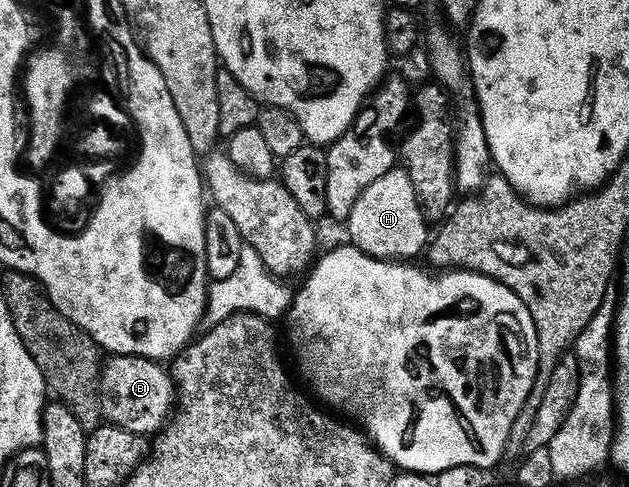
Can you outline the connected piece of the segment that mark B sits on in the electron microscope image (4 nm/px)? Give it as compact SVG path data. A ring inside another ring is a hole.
M115 355L105 360L102 380L98 386L102 402L103 420L111 427L128 429L143 437L154 437L165 428L176 411L174 376L161 362L136 357Z

